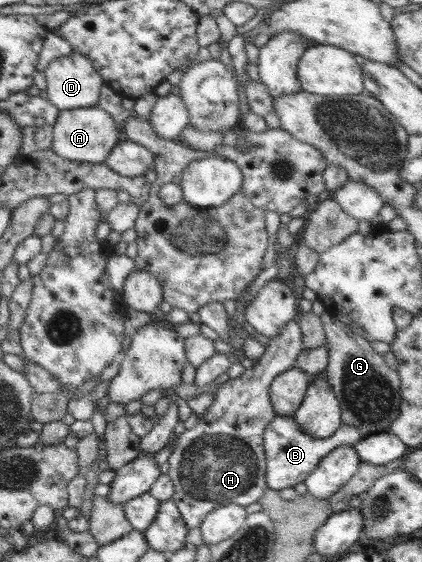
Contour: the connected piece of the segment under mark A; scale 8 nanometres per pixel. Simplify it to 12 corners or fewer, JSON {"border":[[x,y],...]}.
{"border":[[98,105],[62,109],[51,149],[66,161],[105,163],[123,138]]}

